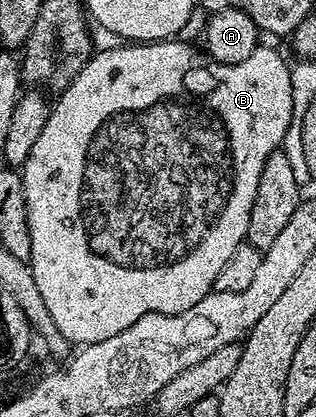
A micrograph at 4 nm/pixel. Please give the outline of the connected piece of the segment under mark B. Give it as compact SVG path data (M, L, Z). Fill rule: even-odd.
M162 40L162 41L159 41L159 42L147 42L147 43L144 43L144 44L117 44L117 45L121 45L121 46L117 46L117 47L115 47L115 48L114 48L114 50L101 50L101 49L98 49L98 50L97 50L97 51L96 51L96 53L94 53L94 54L93 54L93 55L92 55L92 57L90 57L90 59L89 59L89 63L88 63L88 64L86 64L86 65L85 65L85 66L84 66L84 68L83 68L83 69L82 69L82 70L81 70L81 71L80 71L80 72L79 72L79 76L75 76L75 80L74 80L74 81L73 81L73 82L72 82L72 84L71 84L71 85L69 85L69 87L68 87L68 88L67 88L67 89L65 89L65 90L63 90L63 91L60 91L60 94L59 94L59 97L58 97L58 98L61 98L61 99L59 99L59 100L58 100L58 102L56 102L56 101L54 101L54 102L53 102L53 103L52 103L52 106L51 106L51 109L50 109L50 112L49 112L49 119L48 119L48 120L47 120L47 124L43 124L43 132L39 132L39 140L35 140L35 148L31 148L31 156L27 156L27 160L26 160L26 161L25 161L25 164L24 164L24 166L22 166L22 167L20 167L20 170L19 170L19 173L20 173L20 176L21 176L21 183L22 183L22 184L23 184L23 196L24 196L24 197L25 197L25 207L26 207L26 208L27 208L27 228L28 228L28 229L29 229L29 231L30 231L30 232L31 232L31 256L30 256L30 257L29 257L29 261L28 261L28 263L29 263L29 267L31 267L31 268L32 268L32 269L33 269L33 275L34 275L34 276L35 276L35 284L39 284L39 293L41 293L41 294L42 294L42 295L43 295L43 301L44 301L44 302L46 302L46 304L47 304L47 312L51 312L51 317L52 317L52 318L53 318L53 319L55 319L55 324L59 324L59 332L63 332L63 336L64 336L64 337L65 337L65 338L67 338L67 339L69 339L69 341L70 341L70 343L73 343L73 344L88 344L88 343L91 343L91 342L98 342L98 341L99 341L99 340L107 340L107 336L115 336L115 335L116 335L116 334L118 334L118 333L119 333L119 332L123 332L123 331L124 331L124 330L126 330L126 329L127 329L127 328L131 328L131 327L132 327L132 326L133 326L133 325L134 325L134 324L136 324L136 323L137 323L137 321L139 321L139 319L141 319L141 318L142 318L142 317L143 317L143 316L147 316L147 315L148 315L148 314L178 314L178 313L179 313L179 312L183 312L183 311L184 311L184 310L186 310L186 309L187 309L187 308L191 308L191 307L192 307L192 306L194 306L194 305L195 305L195 304L199 304L199 300L203 300L203 296L207 296L207 295L208 295L208 294L209 294L209 292L210 292L210 290L212 290L212 289L213 289L213 281L214 281L214 280L215 280L215 276L219 276L219 272L223 272L223 264L227 264L227 260L231 260L231 256L232 256L232 255L233 255L233 253L234 253L234 252L235 252L235 248L239 248L239 247L240 247L240 246L242 246L242 245L243 245L243 243L244 243L244 242L245 242L245 233L246 233L246 232L247 232L247 220L251 220L251 204L255 204L255 188L259 188L259 172L263 172L263 164L267 164L267 156L271 156L271 152L275 152L275 151L276 151L276 150L277 150L277 149L279 149L279 147L280 147L280 146L281 146L281 145L282 145L282 143L284 143L284 141L285 141L285 133L286 133L286 132L288 132L288 130L289 130L289 129L291 129L291 127L292 127L292 126L293 126L293 125L294 125L294 121L293 121L293 101L292 101L292 100L291 100L291 76L290 76L290 75L289 75L289 72L290 72L290 69L291 69L291 66L290 66L290 63L289 63L289 62L288 62L288 61L287 61L287 62L286 62L286 63L285 63L285 62L284 62L284 60L283 60L283 59L281 59L281 54L280 54L280 52L279 52L279 51L277 51L277 50L272 50L272 48L271 48L271 47L269 47L269 46L265 46L265 44L261 44L261 45L258 45L258 47L257 47L257 50L256 50L256 51L255 51L255 52L251 52L251 56L247 56L247 60L243 60L243 64L219 64L219 63L218 63L218 62L214 62L214 61L213 61L213 59L212 59L212 58L210 58L210 57L209 57L209 55L208 55L208 54L206 54L206 53L204 53L204 52L202 52L202 51L201 51L201 50L200 50L200 49L198 49L198 47L197 47L197 50L198 50L198 51L197 51L197 50L196 50L196 48L195 48L195 47L193 47L193 44L190 44L190 43L189 43L189 42L188 42L188 41L185 41L185 40Z

